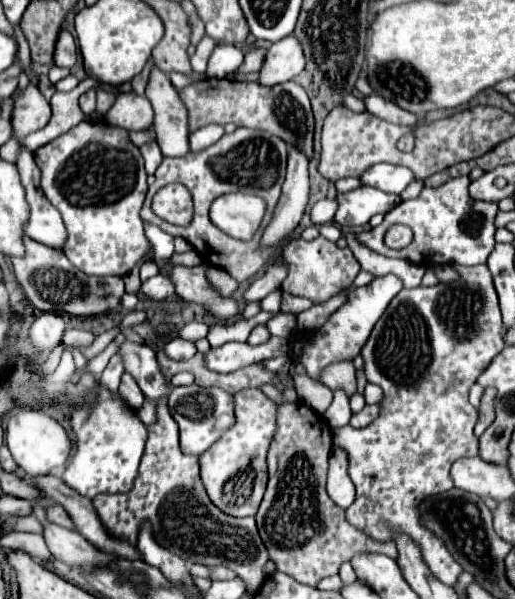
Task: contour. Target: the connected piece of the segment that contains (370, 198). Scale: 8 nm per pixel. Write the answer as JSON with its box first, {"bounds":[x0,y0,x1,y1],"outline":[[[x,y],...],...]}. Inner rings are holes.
{"bounds":[335,187,401,227],"outline":[[[357,187],[347,193],[337,193],[335,223],[341,227],[361,227],[377,213],[391,211],[401,201],[399,195],[383,193],[375,187]]]}

